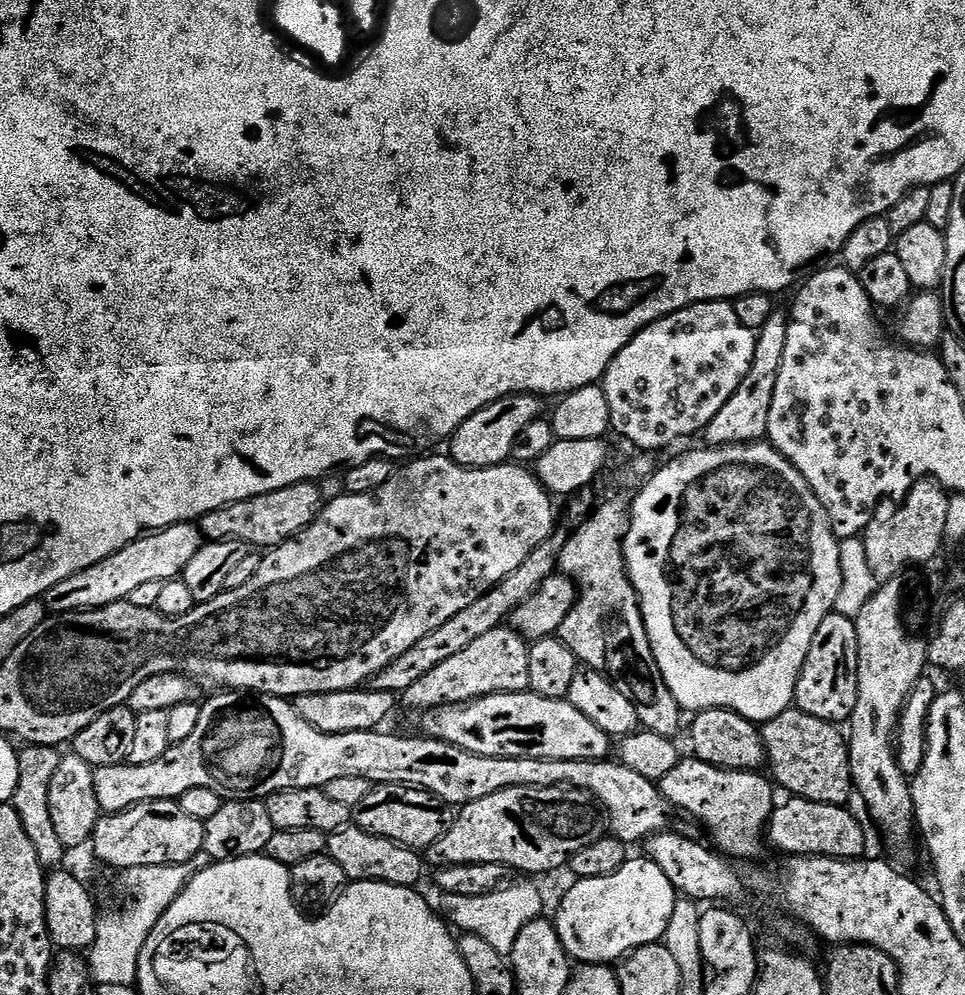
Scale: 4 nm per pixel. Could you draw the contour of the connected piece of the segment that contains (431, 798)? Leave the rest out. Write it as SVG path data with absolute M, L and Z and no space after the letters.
M381 784L373 787L371 794L365 798L363 802L358 802L358 806L354 810L354 824L355 827L366 830L366 834L374 834L378 838L390 838L390 842L398 842L407 848L415 848L417 850L427 850L434 842L438 842L438 838L442 838L447 834L450 825L454 820L454 812L449 805L445 804L443 800L439 800L433 792L426 792L423 788L412 788L408 784Z

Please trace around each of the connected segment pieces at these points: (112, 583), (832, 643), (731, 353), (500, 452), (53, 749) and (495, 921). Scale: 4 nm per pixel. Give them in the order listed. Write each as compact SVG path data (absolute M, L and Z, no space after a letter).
M199 523L171 524L169 528L140 536L134 542L122 546L122 550L110 554L110 558L78 574L70 574L70 578L58 582L58 586L45 592L42 599L52 614L87 612L94 608L119 604L127 601L128 596L146 582L164 582L183 577L186 565L205 543L206 537L201 532Z
M833 610L833 612L824 619L822 626L818 626L818 634L814 634L814 642L810 642L810 650L806 654L806 662L798 674L794 704L795 707L801 708L806 714L814 714L814 718L822 718L826 722L830 722L837 726L843 725L843 720L844 723L851 721L852 715L854 714L854 706L858 706L858 634L856 633L856 621L853 617L843 616Z
M707 300L701 304L692 304L688 308L683 308L674 314L662 317L661 320L655 320L649 328L644 328L640 331L640 333L612 359L610 366L604 372L602 387L606 394L606 402L610 402L611 431L613 433L617 432L620 436L625 436L625 438L636 447L636 450L644 454L659 453L659 448L668 448L671 444L676 444L679 440L684 440L687 436L694 435L695 432L696 435L703 433L705 426L714 418L714 414L718 414L718 410L722 410L722 406L726 406L730 394L734 394L734 390L738 390L742 378L746 378L746 374L754 362L755 349L756 333L751 332L746 326L742 326L742 322L738 322L736 309L727 300Z
M531 394L519 396L507 396L501 400L495 400L482 410L478 410L450 437L450 455L457 464L463 468L489 468L495 464L503 464L511 457L514 438L522 431L531 420L541 419L540 412L541 397Z
M29 744L18 752L18 786L11 798L11 805L16 809L18 818L22 818L22 830L26 830L34 850L38 850L38 862L46 870L56 870L66 855L62 838L50 819L50 781L58 771L62 752L59 747L50 744Z
M516 884L513 888L509 886L501 886L495 892L486 894L485 896L471 896L470 898L462 898L461 896L444 896L444 912L442 908L442 916L445 921L453 929L459 930L461 933L483 938L486 942L490 942L490 946L494 946L494 950L498 950L498 954L502 954L505 958L511 957L514 950L514 942L518 942L518 934L522 934L522 930L530 922L541 919L544 908L544 900L540 897L540 892L534 885Z

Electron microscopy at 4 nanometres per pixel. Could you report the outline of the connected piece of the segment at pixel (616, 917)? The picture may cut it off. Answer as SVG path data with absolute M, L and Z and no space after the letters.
M629 858L620 869L606 878L577 879L575 883L576 885L561 898L560 909L557 910L556 916L554 915L558 938L562 938L562 946L573 961L584 966L612 966L642 946L663 941L670 926L670 916L674 914L678 893L670 878L666 878L666 874L662 874L662 870L658 870L652 860Z

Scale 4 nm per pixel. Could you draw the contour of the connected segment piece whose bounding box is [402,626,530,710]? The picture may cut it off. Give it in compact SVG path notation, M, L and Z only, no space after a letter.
M501 626L477 638L466 650L454 654L442 666L434 666L430 674L418 678L410 690L402 693L402 700L412 708L427 710L444 708L448 704L470 704L495 692L526 692L530 682L529 641L511 627Z

